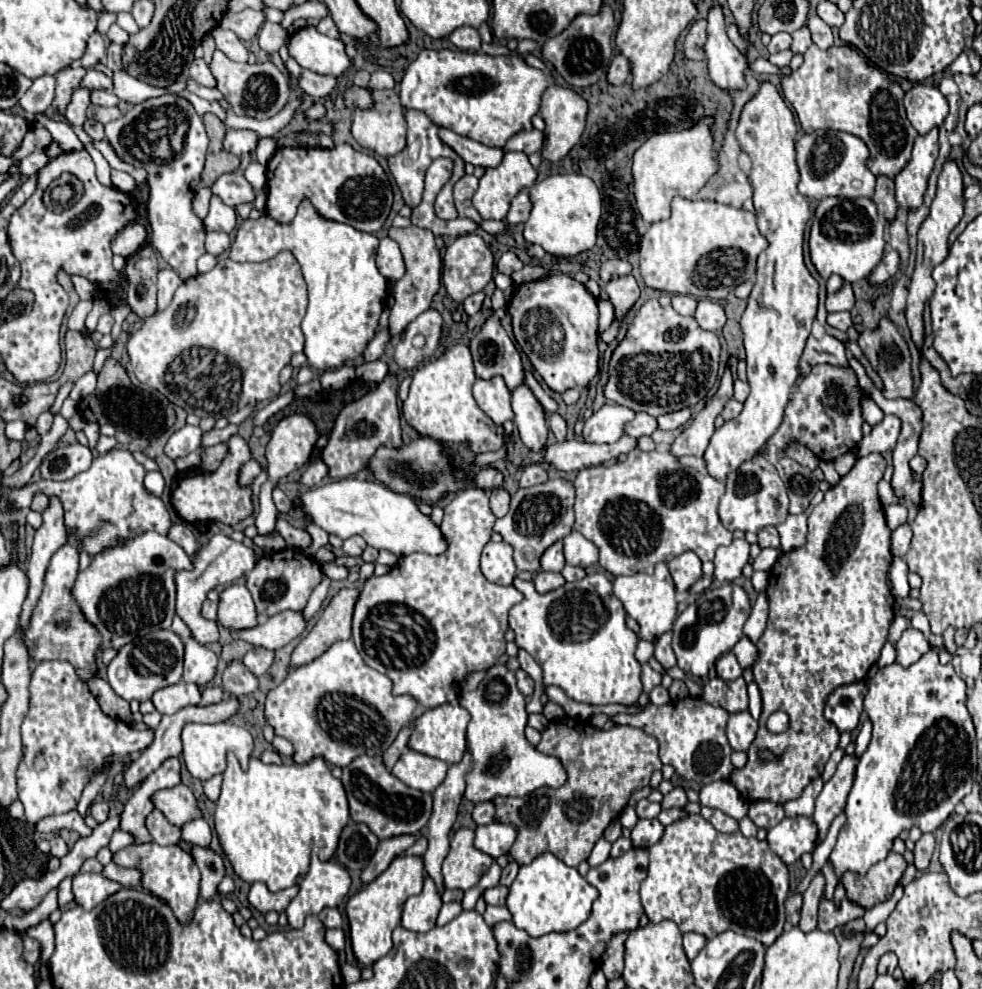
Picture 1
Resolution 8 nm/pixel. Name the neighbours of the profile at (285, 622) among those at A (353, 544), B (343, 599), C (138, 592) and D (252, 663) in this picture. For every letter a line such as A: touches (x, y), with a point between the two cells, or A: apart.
A: apart
B: touches (303, 634)
C: apart
D: touches (265, 648)

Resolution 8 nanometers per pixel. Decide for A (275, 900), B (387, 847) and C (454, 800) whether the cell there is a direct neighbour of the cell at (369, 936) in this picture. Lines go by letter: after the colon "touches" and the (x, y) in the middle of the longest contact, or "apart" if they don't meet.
A: apart
B: touches (384, 870)
C: touches (423, 865)

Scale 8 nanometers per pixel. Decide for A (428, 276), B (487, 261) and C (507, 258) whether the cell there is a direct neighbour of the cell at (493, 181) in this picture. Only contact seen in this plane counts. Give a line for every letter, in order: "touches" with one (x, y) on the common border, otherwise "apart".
A: apart
B: apart
C: apart

